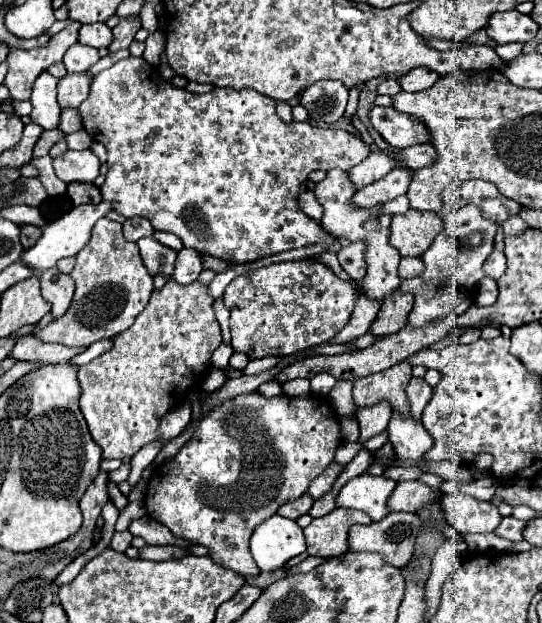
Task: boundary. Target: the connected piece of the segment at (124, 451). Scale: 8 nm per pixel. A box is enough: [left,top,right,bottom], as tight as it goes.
[78,280,222,458]

